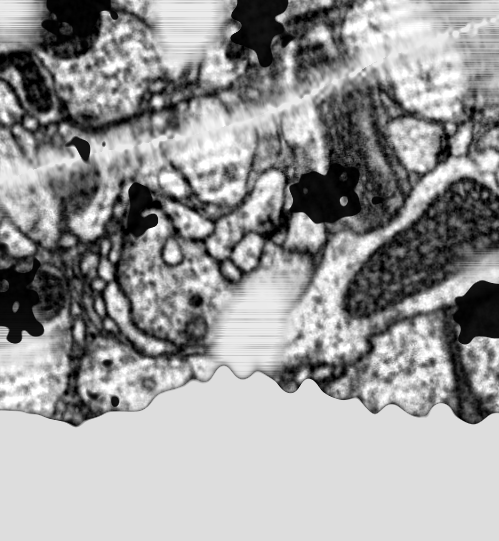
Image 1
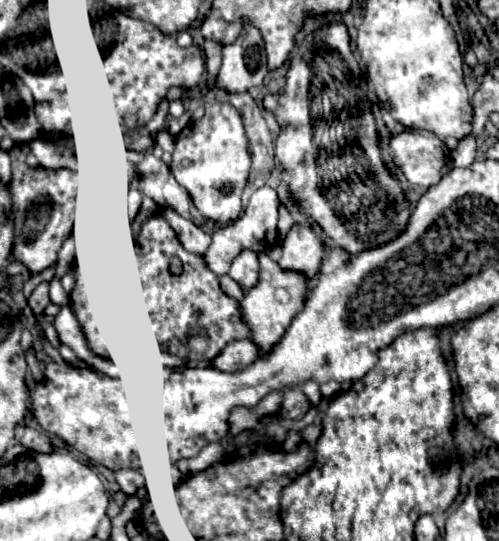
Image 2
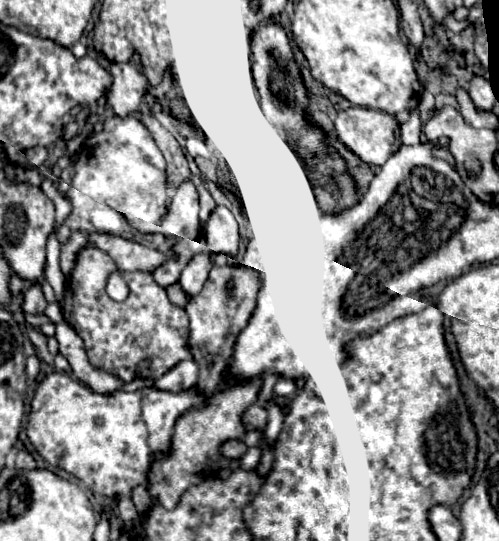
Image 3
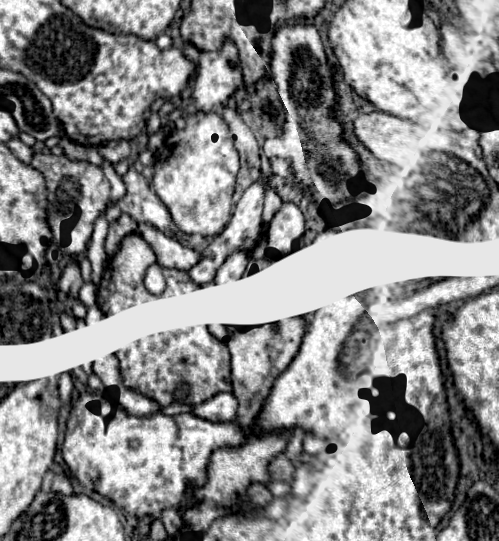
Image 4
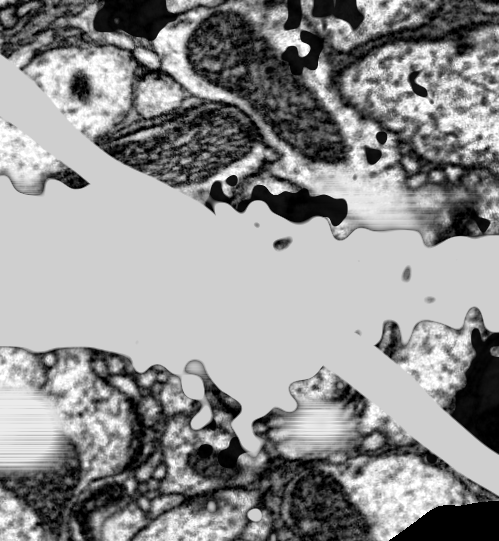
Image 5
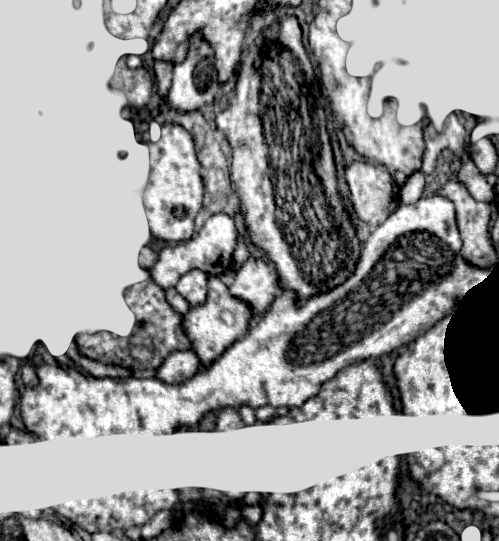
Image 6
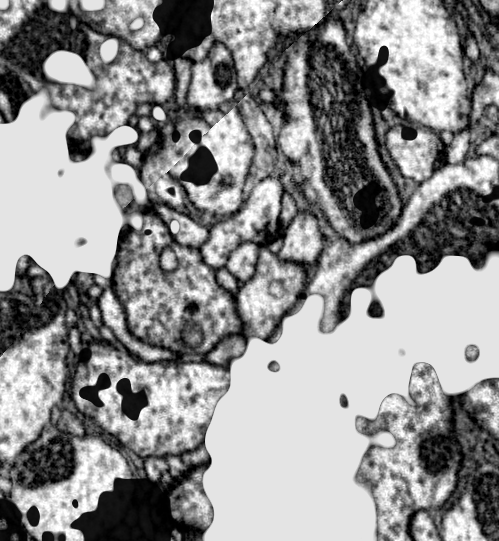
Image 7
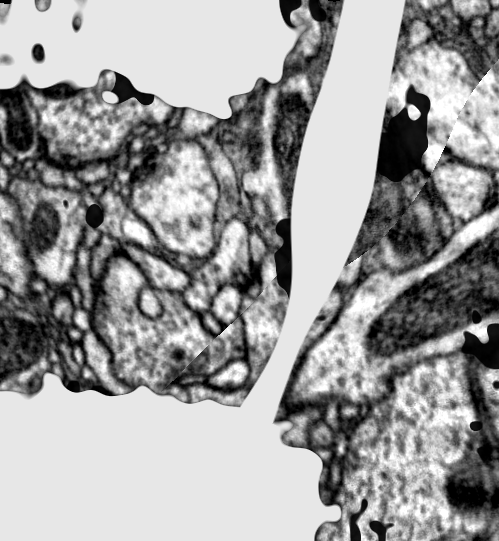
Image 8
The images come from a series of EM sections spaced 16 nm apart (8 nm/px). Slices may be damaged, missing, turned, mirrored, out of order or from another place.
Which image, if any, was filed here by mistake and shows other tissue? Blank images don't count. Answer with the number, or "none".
none

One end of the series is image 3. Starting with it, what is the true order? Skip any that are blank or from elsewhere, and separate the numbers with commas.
3, 4, 8, 1, 7, 2, 6, 5

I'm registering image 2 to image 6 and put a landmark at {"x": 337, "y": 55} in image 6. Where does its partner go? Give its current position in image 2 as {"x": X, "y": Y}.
{"x": 384, "y": 55}

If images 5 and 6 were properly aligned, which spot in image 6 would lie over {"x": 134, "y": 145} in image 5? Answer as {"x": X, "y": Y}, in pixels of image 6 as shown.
{"x": 319, "y": 148}

